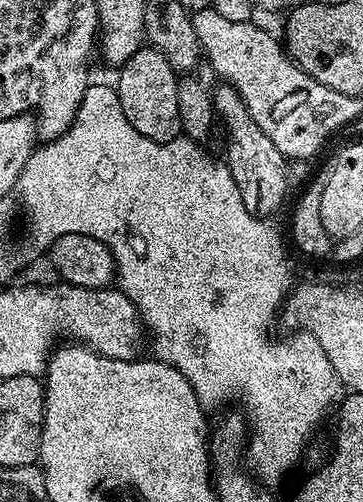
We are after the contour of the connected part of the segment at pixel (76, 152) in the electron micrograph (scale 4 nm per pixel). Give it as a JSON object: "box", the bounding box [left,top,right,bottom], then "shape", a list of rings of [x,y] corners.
{"box":[16,82,344,486],"shape":[[[94,82],[87,87],[70,129],[60,138],[35,147],[28,162],[24,162],[24,170],[20,170],[20,178],[16,185],[16,196],[22,199],[22,204],[26,207],[30,236],[36,243],[49,246],[64,234],[88,234],[88,238],[96,238],[110,247],[114,255],[117,287],[121,288],[124,295],[138,307],[145,331],[149,339],[150,336],[154,339],[153,355],[164,363],[171,364],[173,368],[180,370],[180,374],[184,374],[184,378],[188,378],[203,409],[210,410],[213,404],[226,404],[229,400],[239,400],[246,407],[249,432],[248,468],[249,460],[251,468],[249,471],[261,483],[275,486],[274,484],[280,483],[301,462],[302,455],[306,452],[306,439],[317,430],[318,423],[325,418],[326,411],[330,408],[330,403],[334,399],[337,401],[343,395],[344,389],[336,370],[332,370],[332,362],[328,362],[328,354],[324,354],[324,346],[320,346],[320,342],[316,342],[316,338],[312,338],[310,332],[298,330],[293,334],[286,334],[290,336],[284,337],[283,340],[273,340],[270,337],[270,327],[273,326],[274,320],[276,324],[276,317],[292,291],[290,260],[286,257],[286,248],[282,245],[277,230],[270,225],[271,221],[253,216],[244,206],[240,190],[237,189],[236,182],[233,181],[225,163],[221,159],[213,160],[202,148],[205,147],[199,141],[189,138],[175,138],[163,144],[152,138],[144,138],[144,134],[140,134],[140,130],[136,130],[132,122],[124,118],[124,110],[118,101],[117,87],[110,85],[109,88],[106,84]]]}

